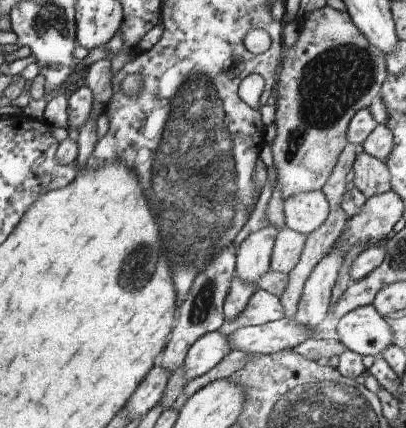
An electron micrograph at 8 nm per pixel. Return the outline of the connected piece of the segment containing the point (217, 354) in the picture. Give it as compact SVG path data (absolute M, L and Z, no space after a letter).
M213 331L198 340L189 351L184 364L185 376L191 382L211 372L233 351L231 335Z

